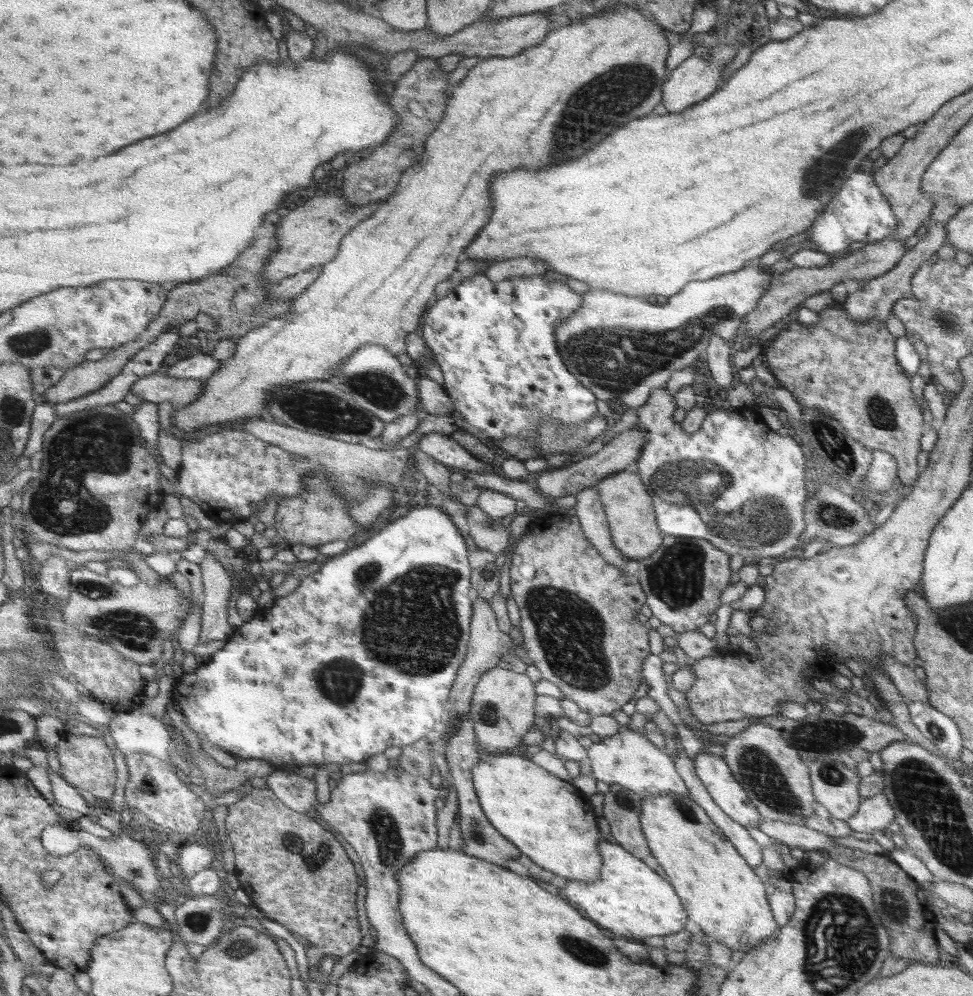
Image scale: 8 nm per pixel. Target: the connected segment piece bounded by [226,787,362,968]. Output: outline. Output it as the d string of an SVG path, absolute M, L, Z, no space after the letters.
M252 787L250 794L244 795L237 803L229 806L229 814L226 818L226 828L228 830L228 836L231 840L236 852L236 874L241 882L241 889L248 894L252 901L252 907L256 907L264 915L268 916L269 922L277 922L279 925L284 926L290 935L294 932L308 941L312 948L306 949L306 957L308 959L309 968L319 967L319 962L326 956L335 955L336 957L344 957L349 955L353 951L356 951L360 940L362 940L362 934L360 934L360 928L358 928L358 916L356 916L356 888L358 888L358 878L356 878L356 872L354 872L354 866L352 862L348 860L344 848L336 842L334 834L330 834L328 830L324 830L320 824L316 824L314 820L310 820L308 816L304 816L304 813L292 810L286 806L285 803L277 797L269 788L257 789Z

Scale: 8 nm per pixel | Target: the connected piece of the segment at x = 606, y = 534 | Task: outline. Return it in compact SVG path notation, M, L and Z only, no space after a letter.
M595 487L583 488L576 496L578 500L572 513L581 519L582 531L588 536L606 562L613 563L620 570L626 568L627 560L622 551L614 546L612 532L609 531L609 519L602 506L600 494Z

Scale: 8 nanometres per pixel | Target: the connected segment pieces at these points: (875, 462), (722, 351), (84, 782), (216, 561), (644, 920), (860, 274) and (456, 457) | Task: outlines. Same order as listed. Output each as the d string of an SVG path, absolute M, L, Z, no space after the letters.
M872 449L872 465L864 477L866 490L868 492L890 490L898 473L897 462L888 452Z
M713 334L709 341L706 352L706 366L710 369L710 374L718 388L729 389L734 380L730 363L730 342L726 342L721 336Z
M66 733L58 745L60 773L70 781L70 784L82 790L87 790L100 798L114 798L118 790L118 766L112 746L102 737L76 735Z
M207 551L206 557L200 564L205 586L205 603L202 608L202 632L200 642L214 642L214 640L230 640L237 631L230 624L228 604L232 596L231 571L220 558Z
M602 841L597 844L604 866L598 882L582 882L578 879L568 879L561 882L560 895L572 900L586 918L590 918L615 937L627 940L642 941L646 936L666 936L680 932L686 924L686 912L676 896L674 887L668 884L666 878L660 878L652 868L630 854L618 843Z
M891 238L882 239L851 252L842 258L830 261L825 267L802 268L794 267L786 270L778 276L774 276L768 285L768 290L763 292L757 308L746 316L746 328L752 342L758 342L758 335L767 328L772 327L779 320L788 319L788 314L802 304L810 296L820 294L825 290L830 290L835 284L840 284L844 280L865 280L866 278L880 277L888 272L900 260L901 256L909 250L904 249L903 240L892 240Z
M427 433L419 440L416 448L428 454L432 459L445 467L477 471L478 473L491 473L493 470L486 466L482 460L476 460L466 448L441 433Z

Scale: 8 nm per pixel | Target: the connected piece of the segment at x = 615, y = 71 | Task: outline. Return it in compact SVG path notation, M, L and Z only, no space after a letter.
M619 1L616 6L621 6L620 9L615 9L612 13L593 15L586 19L582 19L580 23L571 22L570 25L559 26L555 25L549 29L549 34L542 45L530 47L526 51L522 51L514 57L489 57L486 60L478 62L475 67L472 67L467 76L459 82L451 92L451 98L448 105L445 106L445 116L442 117L440 125L436 130L433 130L425 142L425 154L422 162L412 167L411 170L406 170L402 173L400 184L393 193L372 213L370 218L362 221L360 225L352 230L341 242L340 252L332 261L323 265L320 276L304 289L298 296L292 299L293 305L290 307L289 313L282 316L271 318L266 321L260 328L255 328L244 336L241 336L240 342L237 344L235 355L229 360L223 360L223 365L220 370L216 371L207 379L205 384L206 390L202 394L200 400L196 400L194 404L186 407L177 407L178 414L174 416L174 425L176 428L183 430L184 433L192 434L198 430L204 430L207 426L216 430L222 427L239 427L242 421L250 421L250 419L269 418L268 415L268 399L270 399L270 391L278 391L287 384L295 384L304 380L328 380L333 376L333 372L351 357L353 352L357 352L359 348L367 344L379 344L383 346L390 354L400 356L406 352L406 337L410 332L416 332L420 318L426 310L428 300L434 294L436 285L448 280L448 277L456 270L457 264L463 256L464 250L469 246L470 241L488 224L488 220L492 214L490 204L492 199L488 198L488 180L490 180L490 172L510 172L514 168L510 168L510 162L514 166L524 166L530 170L542 168L542 166L550 166L556 162L564 162L570 158L580 158L582 154L586 154L588 148L596 146L602 138L606 138L610 132L620 129L620 126L628 124L630 121L648 116L652 114L656 104L663 100L662 98L662 80L666 76L666 56L668 56L668 42L662 34L660 24L648 22L642 14L641 10L637 9L635 4L625 4Z

